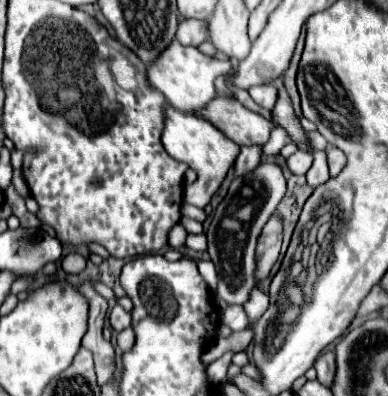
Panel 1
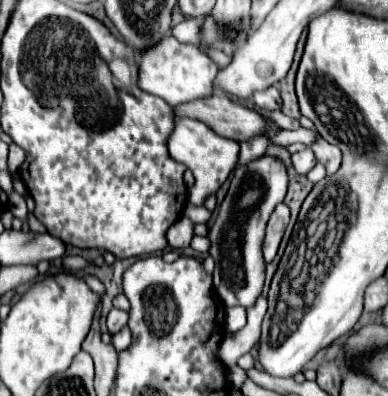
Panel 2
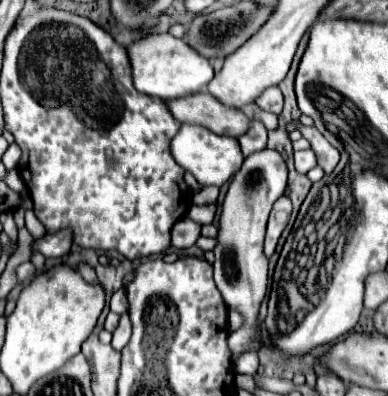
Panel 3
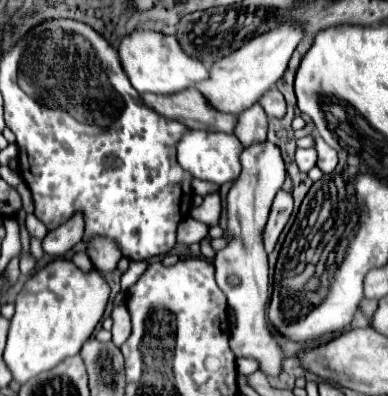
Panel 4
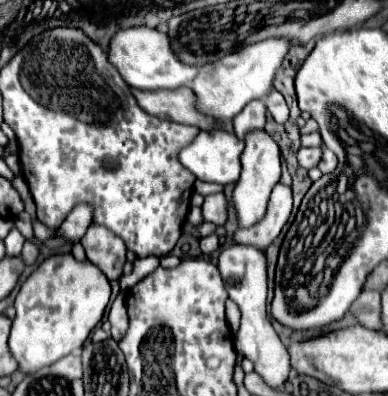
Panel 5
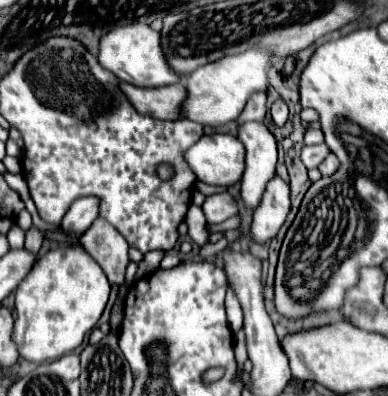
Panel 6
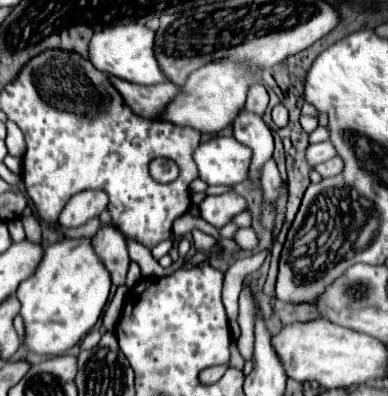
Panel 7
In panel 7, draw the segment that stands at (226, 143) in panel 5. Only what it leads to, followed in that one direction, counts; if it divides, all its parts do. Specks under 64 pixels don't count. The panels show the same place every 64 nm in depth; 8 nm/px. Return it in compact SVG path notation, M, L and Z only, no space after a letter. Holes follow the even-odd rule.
M216 136L202 142L194 152L200 178L214 186L234 186L248 180L248 164L252 150L242 146L232 136Z

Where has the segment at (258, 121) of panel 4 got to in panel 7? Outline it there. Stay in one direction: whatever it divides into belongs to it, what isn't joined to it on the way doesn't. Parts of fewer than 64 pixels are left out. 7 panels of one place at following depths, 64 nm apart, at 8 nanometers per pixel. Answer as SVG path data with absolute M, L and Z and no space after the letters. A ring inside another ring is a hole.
M252 84L252 88L248 90L246 110L256 112L256 114L264 114L266 106L268 106L268 92L266 92L264 84Z

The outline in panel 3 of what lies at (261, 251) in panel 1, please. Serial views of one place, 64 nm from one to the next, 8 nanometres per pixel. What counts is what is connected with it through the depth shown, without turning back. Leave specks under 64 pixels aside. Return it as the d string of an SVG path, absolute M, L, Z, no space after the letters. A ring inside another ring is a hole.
M280 196L280 200L276 200L272 212L270 212L270 220L268 220L268 230L266 230L266 244L264 244L264 254L272 256L278 244L278 238L282 234L282 230L286 228L288 220L290 220L290 212L292 212L292 202L288 200L288 196Z

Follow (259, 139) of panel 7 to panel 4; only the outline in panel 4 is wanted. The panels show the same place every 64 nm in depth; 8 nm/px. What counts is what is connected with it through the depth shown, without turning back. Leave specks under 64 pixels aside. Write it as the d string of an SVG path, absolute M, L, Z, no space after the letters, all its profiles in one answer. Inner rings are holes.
M264 140L264 144L254 144L252 148L244 148L242 156L242 172L238 176L238 180L232 184L230 192L228 192L228 230L226 236L234 236L234 240L222 248L220 252L216 252L216 282L222 288L222 292L228 298L228 306L236 312L236 326L232 330L232 338L230 338L230 348L236 356L246 356L246 358L254 358L260 366L260 372L264 372L266 376L278 378L282 372L282 362L284 362L284 354L276 342L276 336L272 334L272 330L268 328L266 322L266 302L268 302L268 260L266 260L266 252L262 246L262 228L268 220L268 212L272 206L272 200L276 196L276 192L282 188L284 178L286 178L286 168L280 156L280 150L276 144Z

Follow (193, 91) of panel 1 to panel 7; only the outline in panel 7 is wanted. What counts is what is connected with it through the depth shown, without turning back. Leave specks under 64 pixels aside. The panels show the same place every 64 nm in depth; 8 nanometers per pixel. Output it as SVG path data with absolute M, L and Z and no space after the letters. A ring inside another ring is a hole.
M118 24L116 28L104 28L104 32L96 32L88 44L88 58L96 70L134 84L150 86L166 80L154 58L154 32L144 24Z

